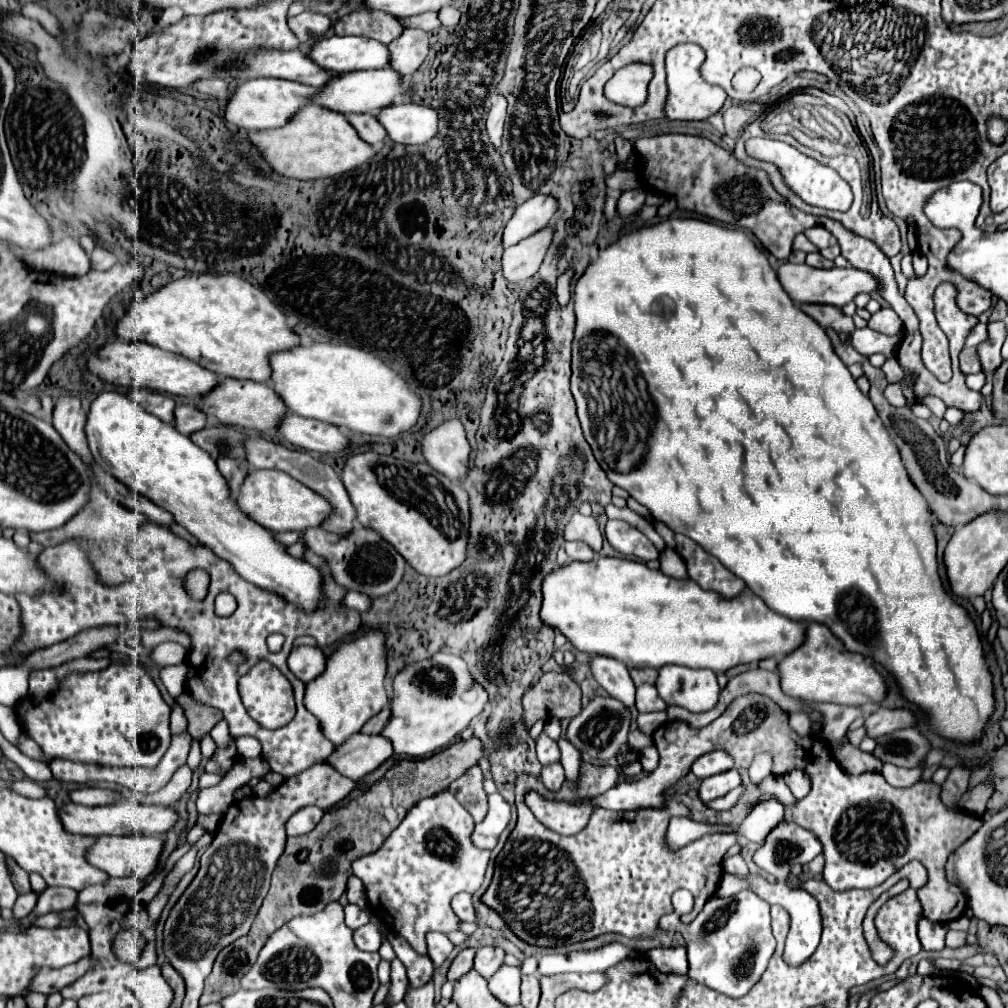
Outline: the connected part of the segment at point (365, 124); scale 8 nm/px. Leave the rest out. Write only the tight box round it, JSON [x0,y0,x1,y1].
[346,114,386,146]

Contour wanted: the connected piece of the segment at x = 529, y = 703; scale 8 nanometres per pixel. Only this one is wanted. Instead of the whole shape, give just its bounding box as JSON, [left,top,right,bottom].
[522,672,580,728]

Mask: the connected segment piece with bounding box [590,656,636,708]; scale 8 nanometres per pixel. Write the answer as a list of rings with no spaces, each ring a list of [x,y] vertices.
[[[594,656],[590,660],[590,672],[594,680],[616,700],[624,702],[626,708],[634,706],[634,682],[630,680],[628,668],[612,658]]]

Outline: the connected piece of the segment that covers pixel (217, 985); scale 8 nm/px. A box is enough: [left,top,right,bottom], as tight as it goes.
[200,736,484,1004]

